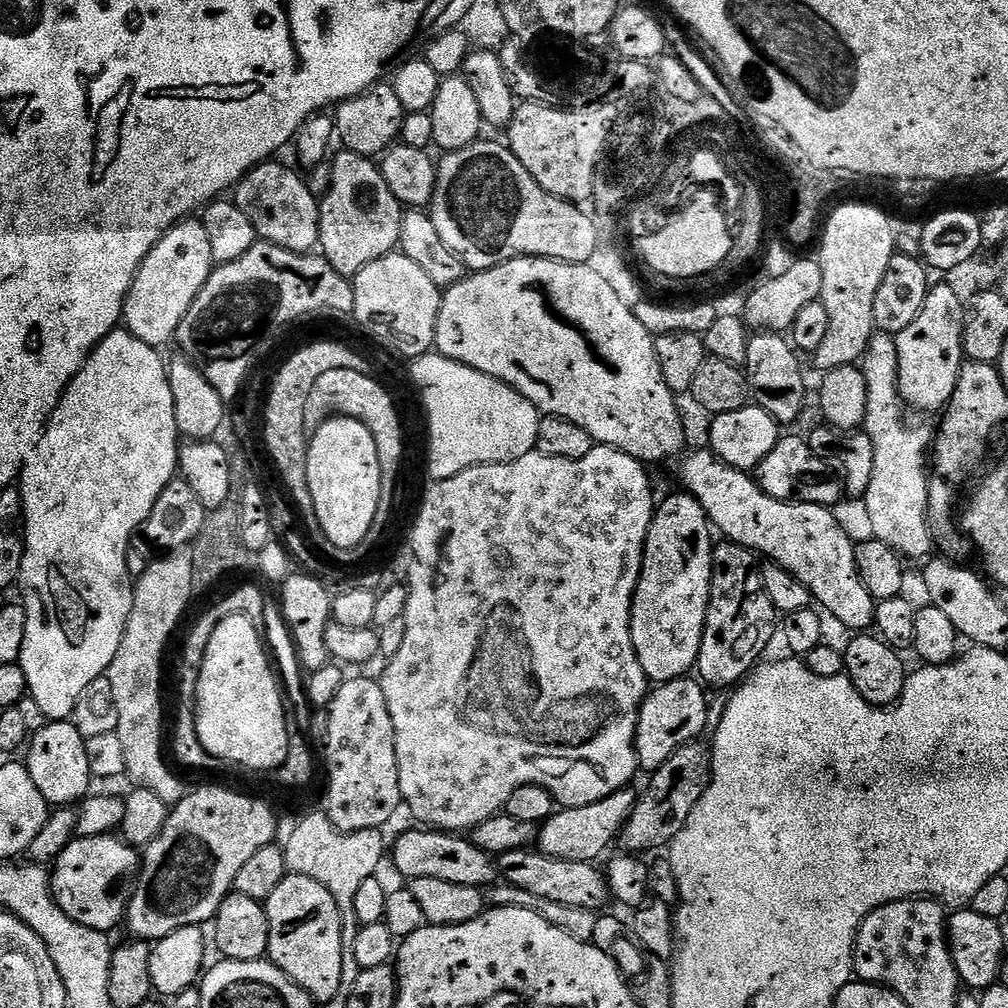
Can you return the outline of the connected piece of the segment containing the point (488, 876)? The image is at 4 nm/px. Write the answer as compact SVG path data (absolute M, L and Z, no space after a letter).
M416 826L413 832L404 832L396 840L396 845L390 848L390 864L397 868L405 881L412 881L414 878L442 878L442 882L454 882L458 886L474 886L483 889L484 884L491 885L492 879L497 879L498 868L494 863L493 857L481 850L479 846L473 844L471 839L464 840L460 834L453 834L448 830L425 830L423 827Z

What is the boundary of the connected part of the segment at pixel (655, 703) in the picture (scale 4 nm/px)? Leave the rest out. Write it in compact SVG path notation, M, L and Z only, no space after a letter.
M696 678L670 680L649 691L636 727L636 759L645 773L656 772L683 744L703 737L700 735L708 724L708 696L704 691L705 685Z

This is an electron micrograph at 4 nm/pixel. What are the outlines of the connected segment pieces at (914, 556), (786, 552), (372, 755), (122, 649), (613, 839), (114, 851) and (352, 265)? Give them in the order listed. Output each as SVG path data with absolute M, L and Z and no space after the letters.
M877 331L872 337L862 361L866 378L866 418L862 431L874 442L874 474L870 474L870 490L862 497L862 504L868 511L868 524L872 527L871 535L886 542L901 557L909 561L931 557L934 552L932 525L928 523L928 481L930 479L930 445L934 432L924 424L915 424L908 415L910 409L905 404L898 386L898 346L893 333Z
M710 450L687 456L680 468L683 491L706 510L719 535L724 535L721 537L755 550L771 563L781 564L805 584L813 601L829 617L832 615L838 623L853 628L853 633L863 633L875 625L878 601L866 590L858 574L856 544L836 521L831 507L770 498L749 473L723 464Z
M368 676L345 679L326 707L326 714L328 741L324 744L324 756L328 759L328 793L324 796L323 811L332 825L343 832L383 829L402 808L402 797L394 750L394 722L379 679L371 680Z
M181 550L171 554L161 555L161 560L153 559L147 570L135 581L132 590L132 609L130 618L126 622L126 630L122 642L118 646L118 654L114 662L108 668L106 675L110 678L110 686L114 686L114 702L118 702L118 726L116 733L122 738L122 746L126 749L127 775L133 776L135 782L141 788L154 790L158 798L169 802L181 800L186 794L186 787L168 769L164 761L166 756L166 732L164 736L164 696L160 693L160 679L164 676L164 651L188 608L188 603L194 600L192 591L191 574L192 554L191 551Z
M626 787L612 796L602 798L590 806L577 808L561 807L553 812L549 820L544 821L538 832L539 851L545 852L559 860L570 862L586 862L591 864L599 861L599 856L611 844L617 843L621 830L626 826L630 814L634 810L638 796L632 793L631 787Z
M119 835L72 840L54 861L50 872L52 896L74 922L105 934L125 923L128 901L140 878L142 856Z
M347 150L331 161L332 185L320 200L319 251L338 274L355 278L370 262L397 251L402 234L405 205L394 198L394 190L386 186L375 159Z

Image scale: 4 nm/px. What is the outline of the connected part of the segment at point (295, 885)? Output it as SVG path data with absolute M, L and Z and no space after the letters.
M289 874L266 901L268 954L299 988L305 988L320 1006L342 992L342 966L346 933L336 899L314 878Z

